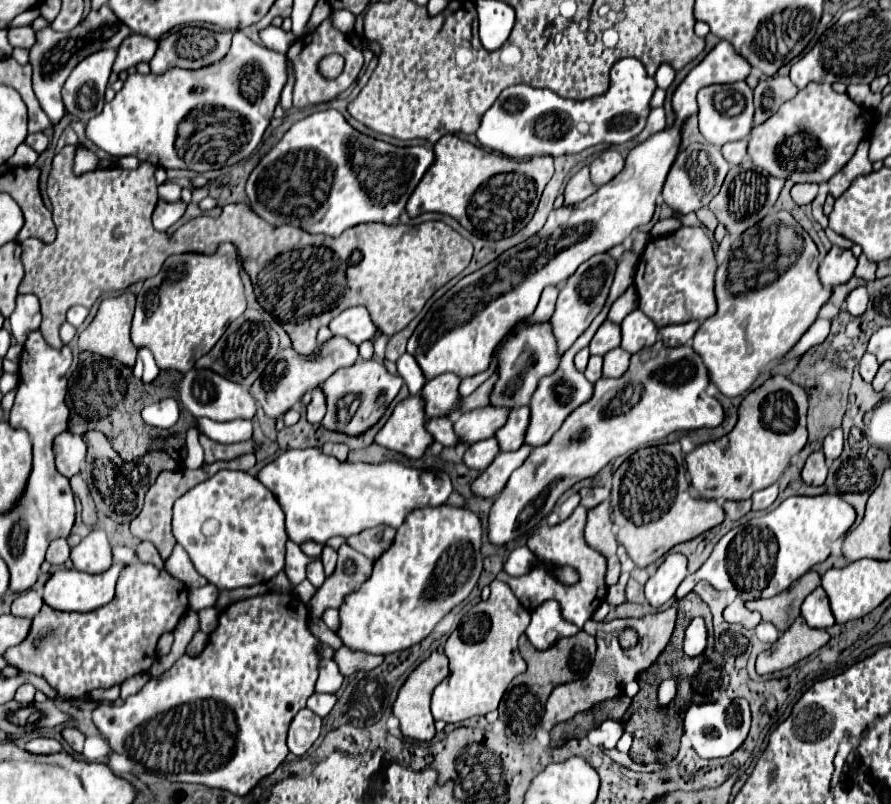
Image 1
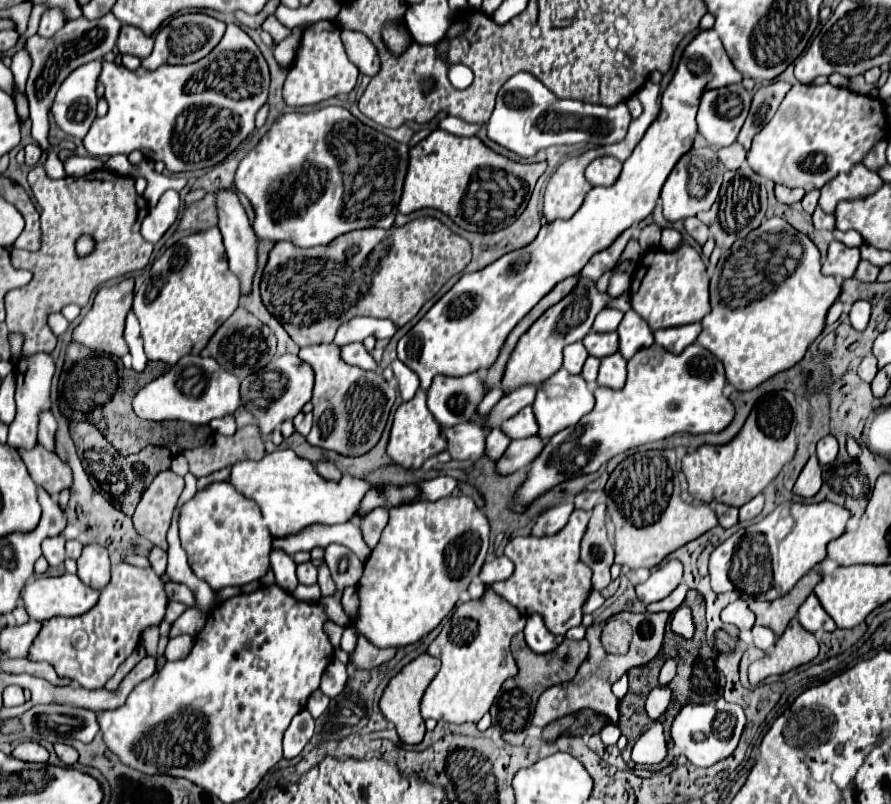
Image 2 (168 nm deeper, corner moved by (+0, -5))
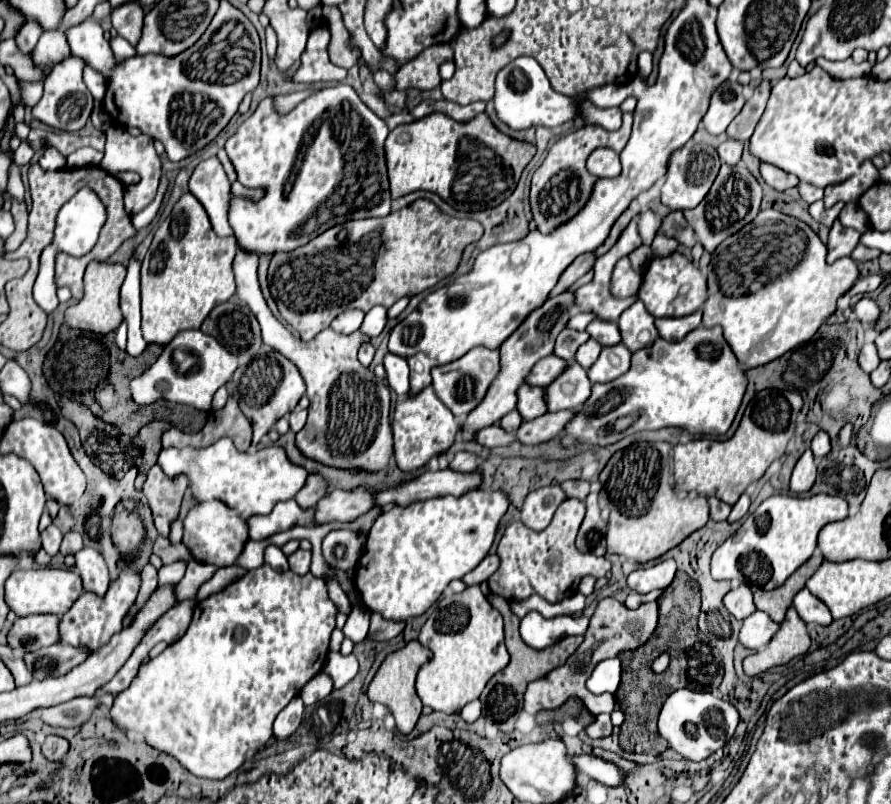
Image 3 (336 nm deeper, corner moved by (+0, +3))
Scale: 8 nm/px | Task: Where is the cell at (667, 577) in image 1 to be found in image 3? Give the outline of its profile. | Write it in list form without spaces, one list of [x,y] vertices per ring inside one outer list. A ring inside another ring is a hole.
[[[665,559],[661,563],[651,565],[651,567],[643,567],[643,569],[633,571],[627,577],[627,583],[637,593],[649,593],[653,589],[669,587],[675,573],[677,573],[677,563],[673,559]]]

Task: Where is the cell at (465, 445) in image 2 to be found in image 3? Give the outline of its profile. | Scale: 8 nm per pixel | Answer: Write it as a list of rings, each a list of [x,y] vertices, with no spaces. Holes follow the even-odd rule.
[[[491,425],[491,427],[481,429],[481,433],[477,433],[477,437],[473,441],[491,449],[491,447],[501,447],[501,445],[513,443],[515,441],[515,433],[505,433],[499,425]]]

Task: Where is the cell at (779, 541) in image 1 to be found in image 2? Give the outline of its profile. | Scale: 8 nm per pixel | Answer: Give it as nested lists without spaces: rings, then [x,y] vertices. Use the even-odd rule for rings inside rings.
[[[785,501],[775,507],[761,521],[737,529],[727,541],[723,541],[709,561],[711,587],[717,593],[731,591],[731,583],[743,599],[773,601],[793,589],[793,585],[821,559],[825,559],[827,543],[837,539],[845,531],[849,511],[841,505],[813,503],[801,505]]]

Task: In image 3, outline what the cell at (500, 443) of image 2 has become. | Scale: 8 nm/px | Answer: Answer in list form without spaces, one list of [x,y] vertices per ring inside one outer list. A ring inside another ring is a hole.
[[[515,409],[513,413],[507,413],[507,415],[499,421],[499,425],[501,425],[501,429],[505,429],[507,433],[513,433],[513,431],[517,431],[519,425],[521,425],[521,415],[519,415],[517,409]]]

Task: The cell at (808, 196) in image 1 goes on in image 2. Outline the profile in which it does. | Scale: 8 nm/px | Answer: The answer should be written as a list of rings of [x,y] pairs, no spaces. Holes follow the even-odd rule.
[[[775,185],[775,197],[781,203],[787,203],[787,205],[797,203],[797,201],[803,199],[803,195],[805,195],[803,189],[789,189],[789,187],[783,187],[783,185]]]

